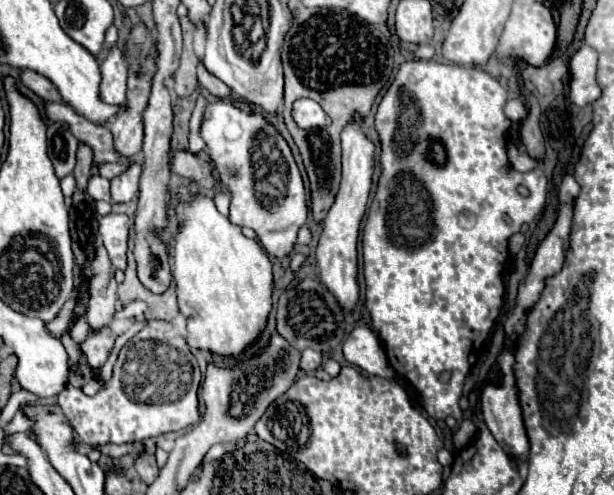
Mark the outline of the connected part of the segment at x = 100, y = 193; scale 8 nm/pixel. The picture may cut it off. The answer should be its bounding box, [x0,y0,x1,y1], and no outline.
[88,174,110,200]

